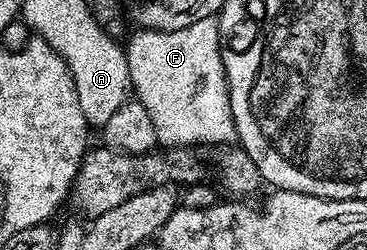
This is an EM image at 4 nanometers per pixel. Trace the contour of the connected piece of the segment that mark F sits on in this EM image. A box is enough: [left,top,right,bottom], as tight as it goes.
[127,18,237,148]

